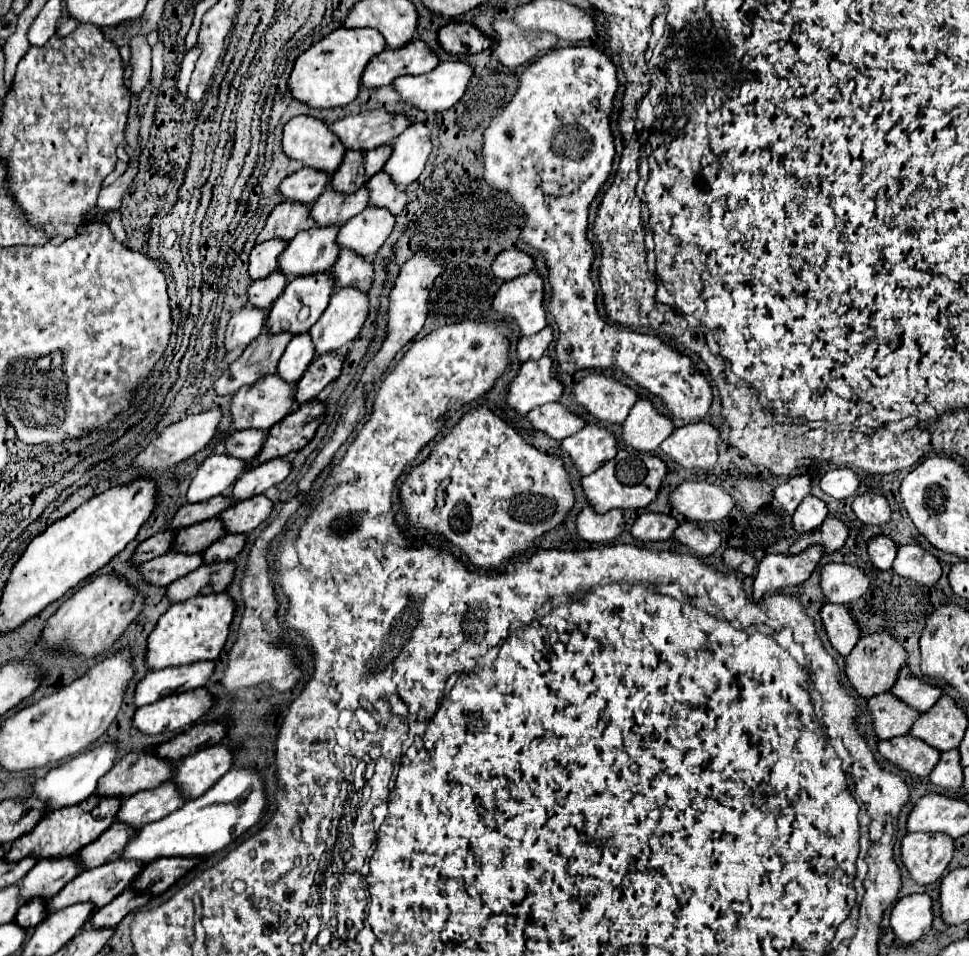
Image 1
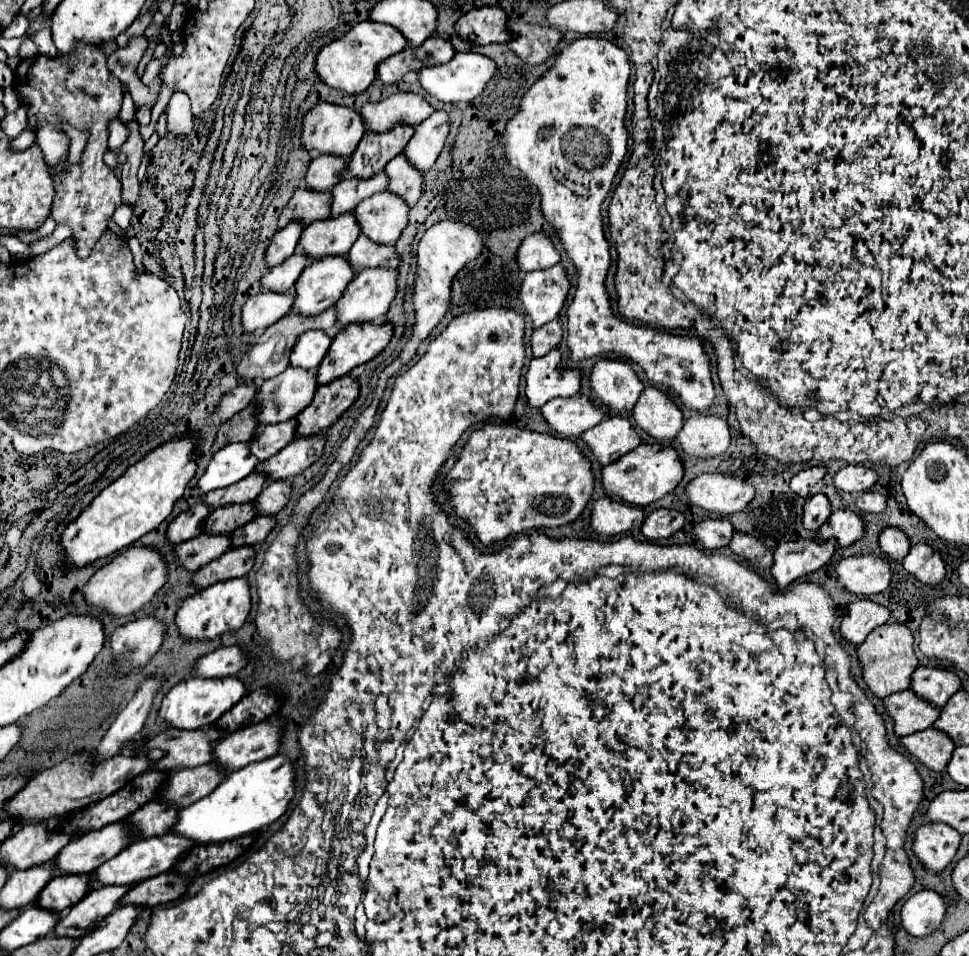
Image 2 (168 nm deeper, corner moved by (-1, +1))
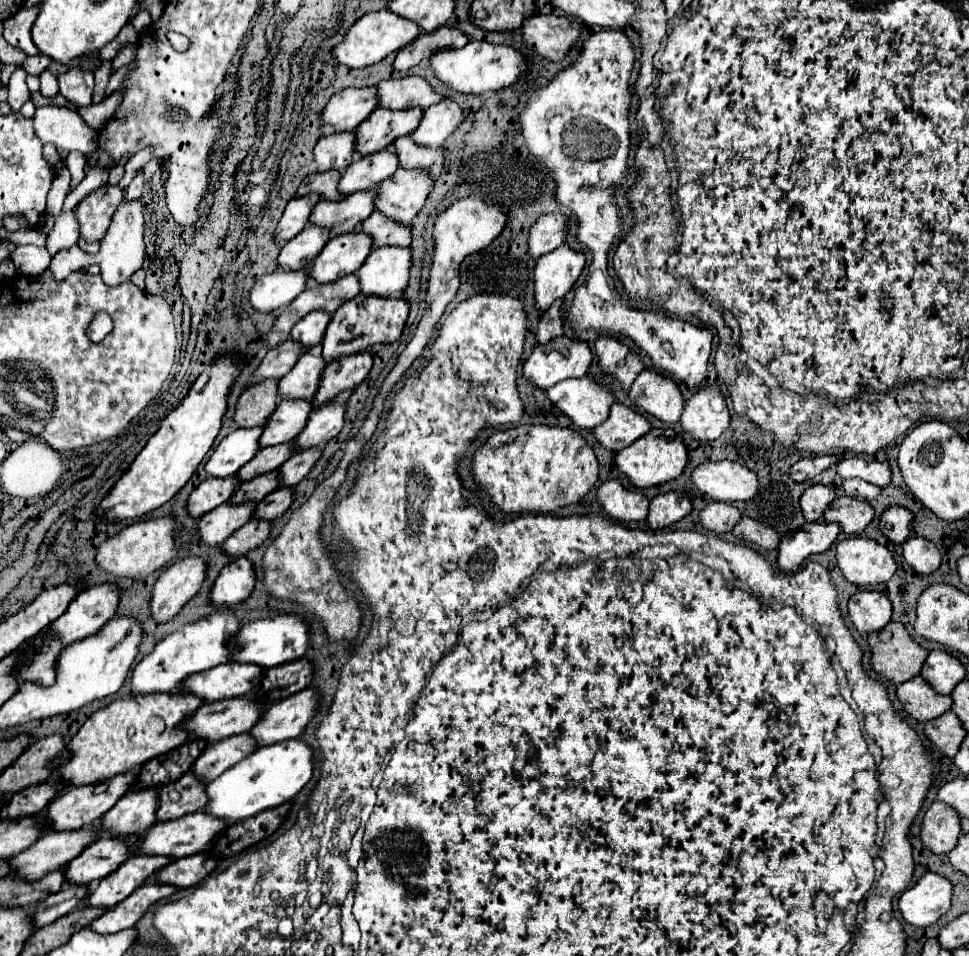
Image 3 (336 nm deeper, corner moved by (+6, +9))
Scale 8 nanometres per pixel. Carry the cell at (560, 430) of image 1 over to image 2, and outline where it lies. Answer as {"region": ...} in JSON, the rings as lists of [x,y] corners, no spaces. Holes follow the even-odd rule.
{"region":[[[586,395],[550,399],[542,407],[542,415],[556,433],[570,439],[580,437],[604,419],[604,411],[598,409]]]}

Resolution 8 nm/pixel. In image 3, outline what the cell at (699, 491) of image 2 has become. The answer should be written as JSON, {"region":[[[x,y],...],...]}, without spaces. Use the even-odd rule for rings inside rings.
{"region":[[[733,461],[703,463],[693,469],[691,481],[703,495],[723,503],[747,501],[759,487],[755,473]]]}

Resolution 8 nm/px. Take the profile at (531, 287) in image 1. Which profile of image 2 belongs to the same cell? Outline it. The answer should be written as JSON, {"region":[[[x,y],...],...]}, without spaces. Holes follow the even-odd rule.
{"region":[[[558,263],[550,269],[532,271],[524,277],[520,287],[520,301],[526,313],[532,317],[534,327],[542,327],[558,317],[566,295],[570,291],[570,281],[566,269]]]}

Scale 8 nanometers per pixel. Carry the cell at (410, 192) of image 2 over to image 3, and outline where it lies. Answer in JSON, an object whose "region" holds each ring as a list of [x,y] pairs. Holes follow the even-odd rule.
{"region":[[[399,137],[389,145],[389,151],[397,155],[401,169],[427,171],[433,179],[437,179],[443,169],[443,151],[421,147],[411,141],[411,137]]]}

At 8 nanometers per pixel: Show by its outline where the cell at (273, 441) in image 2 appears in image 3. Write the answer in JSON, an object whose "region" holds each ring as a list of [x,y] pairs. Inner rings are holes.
{"region":[[[283,399],[273,415],[267,419],[263,425],[263,433],[259,437],[261,447],[271,447],[271,445],[281,445],[289,443],[301,433],[305,427],[305,421],[311,413],[311,403],[309,401],[293,401],[293,399]]]}

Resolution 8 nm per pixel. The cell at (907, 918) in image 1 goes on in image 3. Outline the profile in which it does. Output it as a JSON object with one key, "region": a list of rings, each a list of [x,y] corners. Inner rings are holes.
{"region":[[[925,873],[911,889],[899,897],[899,911],[903,919],[915,927],[929,927],[949,909],[953,885],[937,875]]]}

